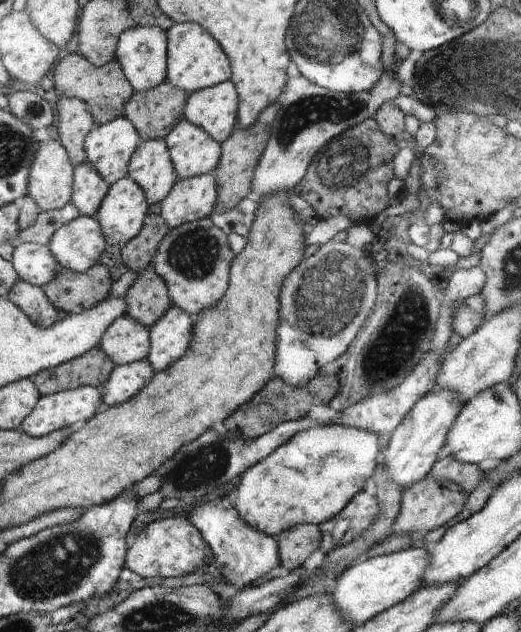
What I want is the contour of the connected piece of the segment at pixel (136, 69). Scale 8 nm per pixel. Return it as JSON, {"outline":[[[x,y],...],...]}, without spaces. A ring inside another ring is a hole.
{"outline":[[[135,26],[119,36],[115,59],[122,65],[125,77],[134,91],[147,91],[166,80],[167,32],[157,26]]]}

